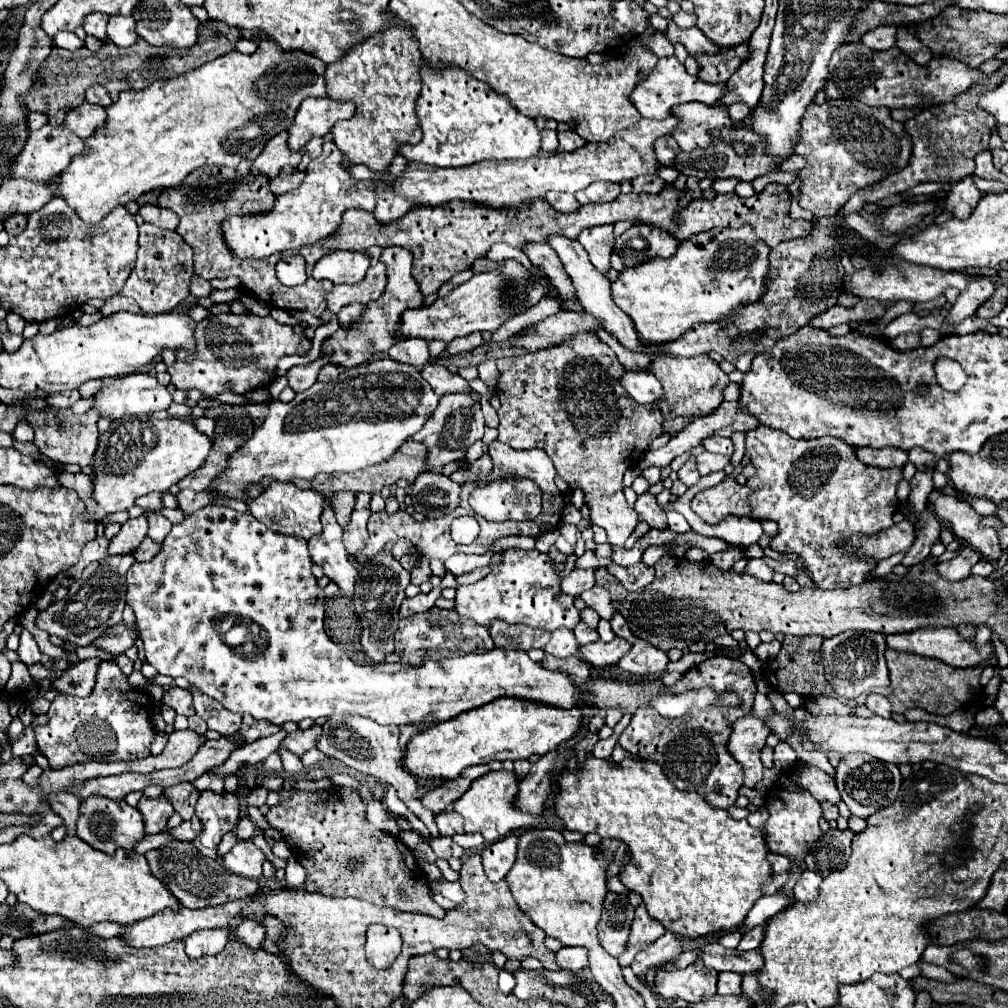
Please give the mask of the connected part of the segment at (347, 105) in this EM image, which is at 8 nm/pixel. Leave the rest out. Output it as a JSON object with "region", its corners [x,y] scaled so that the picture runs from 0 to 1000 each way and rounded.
{"region":[[[303,97],[297,105],[291,123],[287,125],[287,147],[297,151],[313,135],[322,135],[332,121],[350,115],[350,101],[338,101],[328,97]]]}

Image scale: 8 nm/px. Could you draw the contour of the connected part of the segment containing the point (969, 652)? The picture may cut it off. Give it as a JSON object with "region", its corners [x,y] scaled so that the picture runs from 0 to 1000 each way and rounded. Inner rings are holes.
{"region":[[[914,623],[898,629],[882,629],[878,631],[880,643],[884,645],[900,645],[904,649],[916,649],[920,653],[928,653],[939,657],[941,661],[961,663],[983,651],[983,637],[969,647],[965,643],[965,633],[955,635],[947,623]]]}

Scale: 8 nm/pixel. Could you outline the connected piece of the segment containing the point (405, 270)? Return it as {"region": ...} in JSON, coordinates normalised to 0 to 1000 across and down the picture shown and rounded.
{"region":[[[394,244],[380,246],[378,260],[382,260],[382,264],[384,264],[384,286],[382,286],[380,294],[376,294],[372,300],[364,302],[364,310],[360,310],[360,313],[352,319],[352,323],[348,323],[346,327],[336,325],[328,335],[324,335],[320,339],[318,349],[326,351],[330,361],[354,363],[354,361],[368,357],[368,353],[372,353],[376,349],[384,349],[394,339],[392,327],[394,327],[400,308],[420,304],[420,294],[416,290],[416,284],[408,276],[406,250],[402,246],[394,246]]]}

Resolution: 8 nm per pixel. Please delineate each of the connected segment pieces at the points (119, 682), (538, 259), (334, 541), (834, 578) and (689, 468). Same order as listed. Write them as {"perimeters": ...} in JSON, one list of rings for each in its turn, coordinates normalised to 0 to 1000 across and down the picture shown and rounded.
{"perimeters":[[[[100,657],[98,669],[96,669],[96,679],[94,685],[86,692],[76,692],[76,690],[64,690],[59,688],[47,706],[49,716],[45,720],[35,722],[35,732],[39,746],[49,754],[51,762],[63,762],[70,760],[74,756],[114,756],[114,754],[136,754],[148,750],[148,740],[154,732],[152,718],[150,718],[150,706],[152,698],[144,686],[128,683],[126,673],[118,665],[114,657]]],[[[525,242],[519,246],[519,250],[533,266],[541,268],[541,272],[549,278],[557,292],[557,300],[574,300],[570,296],[570,286],[566,284],[566,274],[559,268],[555,254],[551,252],[551,248],[547,248],[545,242]]],[[[322,490],[322,504],[318,510],[320,528],[309,534],[305,542],[309,556],[320,563],[322,571],[326,571],[340,587],[350,589],[356,565],[344,556],[344,546],[338,538],[340,524],[332,516],[332,508],[328,506],[328,494],[330,490]]],[[[757,421],[741,429],[739,450],[743,451],[745,460],[749,462],[749,472],[745,472],[737,482],[731,482],[729,474],[719,474],[711,482],[695,486],[686,498],[688,508],[705,522],[711,522],[721,512],[743,512],[751,518],[771,518],[773,529],[764,543],[776,550],[793,550],[801,563],[807,567],[807,577],[814,585],[830,585],[860,577],[870,558],[864,558],[864,554],[856,554],[856,550],[852,550],[852,544],[840,538],[848,530],[864,532],[886,520],[886,510],[890,508],[888,486],[892,476],[896,474],[894,464],[880,466],[858,462],[848,454],[846,444],[830,435],[791,437]]],[[[686,452],[678,462],[676,462],[676,466],[672,468],[674,470],[674,476],[680,480],[680,482],[689,482],[691,478],[693,478],[693,468],[691,468],[691,464],[689,464],[689,452]]]]}

